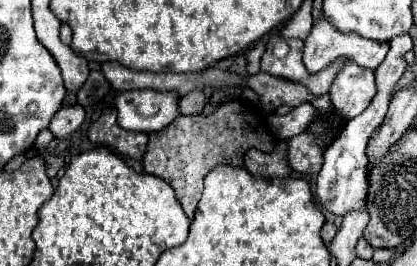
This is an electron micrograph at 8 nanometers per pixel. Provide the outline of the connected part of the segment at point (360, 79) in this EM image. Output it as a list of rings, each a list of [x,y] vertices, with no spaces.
[[[345,60],[333,80],[329,96],[335,110],[339,110],[339,114],[349,120],[367,108],[375,92],[377,88],[373,72],[357,66],[353,60]]]

